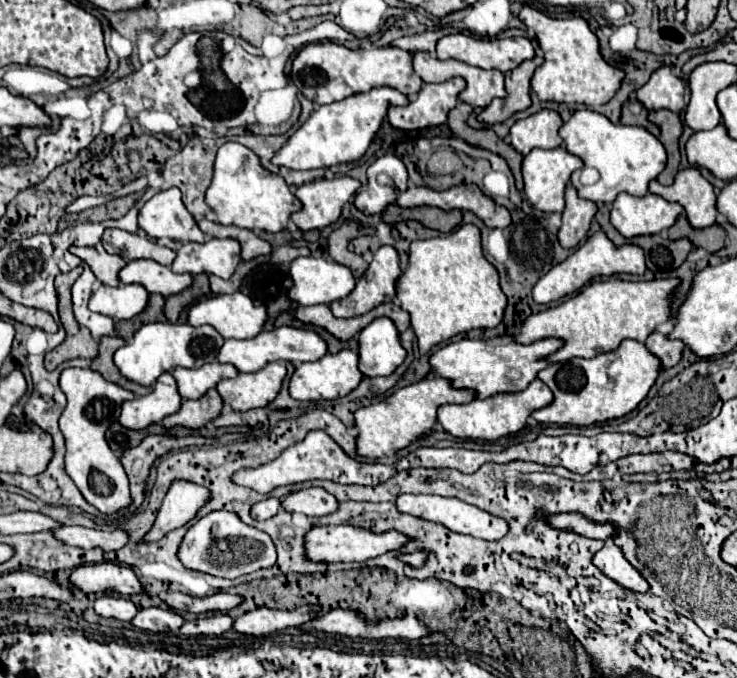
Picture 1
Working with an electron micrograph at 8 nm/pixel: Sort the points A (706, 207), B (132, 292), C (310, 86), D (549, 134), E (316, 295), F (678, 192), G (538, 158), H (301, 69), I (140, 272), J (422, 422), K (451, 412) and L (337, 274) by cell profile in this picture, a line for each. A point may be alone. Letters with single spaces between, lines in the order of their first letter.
A F
B
C H
D
E L
G
I
J
K

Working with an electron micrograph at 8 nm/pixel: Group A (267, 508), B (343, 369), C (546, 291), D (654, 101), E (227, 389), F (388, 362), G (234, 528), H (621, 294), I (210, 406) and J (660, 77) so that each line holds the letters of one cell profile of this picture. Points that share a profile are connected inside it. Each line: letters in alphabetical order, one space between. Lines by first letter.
A
B
C
D J
E
F
G
H
I

